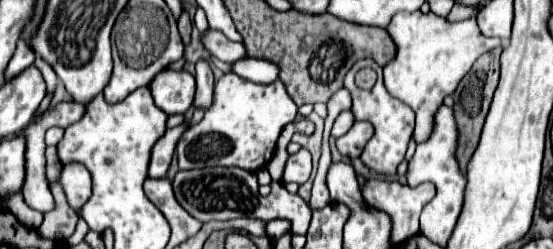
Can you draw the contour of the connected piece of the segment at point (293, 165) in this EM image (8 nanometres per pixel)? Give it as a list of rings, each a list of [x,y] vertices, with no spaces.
[[[301,149],[299,153],[291,155],[287,159],[285,165],[285,173],[283,173],[283,183],[295,181],[295,183],[305,183],[311,175],[311,153],[307,149]]]

